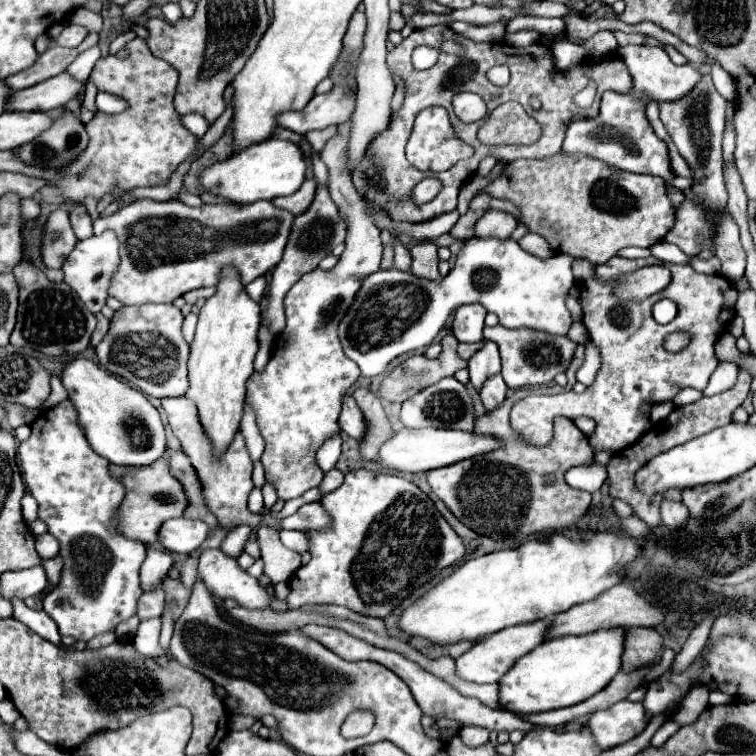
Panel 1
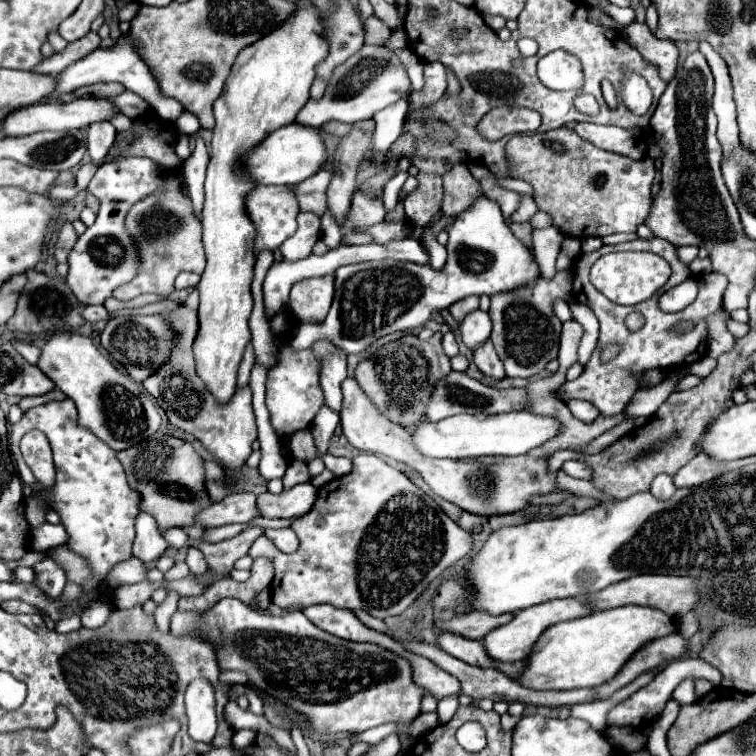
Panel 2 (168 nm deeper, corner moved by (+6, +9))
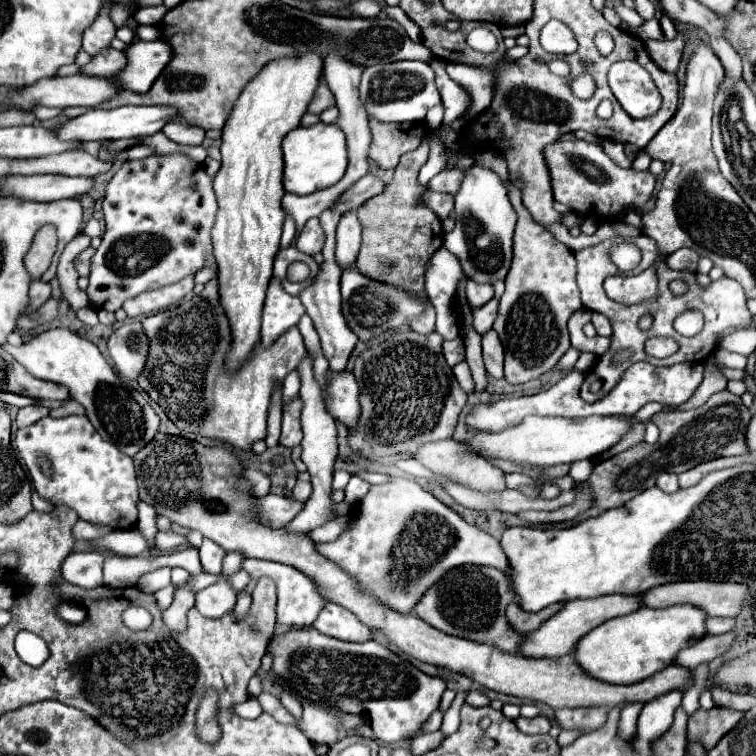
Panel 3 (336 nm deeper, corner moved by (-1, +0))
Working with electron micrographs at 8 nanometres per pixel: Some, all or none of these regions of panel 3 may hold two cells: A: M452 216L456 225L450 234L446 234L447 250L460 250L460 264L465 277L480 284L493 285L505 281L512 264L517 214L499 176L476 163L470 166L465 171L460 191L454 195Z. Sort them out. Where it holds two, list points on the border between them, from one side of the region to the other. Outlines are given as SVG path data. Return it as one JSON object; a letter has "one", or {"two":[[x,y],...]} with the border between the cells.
{"A":"one"}

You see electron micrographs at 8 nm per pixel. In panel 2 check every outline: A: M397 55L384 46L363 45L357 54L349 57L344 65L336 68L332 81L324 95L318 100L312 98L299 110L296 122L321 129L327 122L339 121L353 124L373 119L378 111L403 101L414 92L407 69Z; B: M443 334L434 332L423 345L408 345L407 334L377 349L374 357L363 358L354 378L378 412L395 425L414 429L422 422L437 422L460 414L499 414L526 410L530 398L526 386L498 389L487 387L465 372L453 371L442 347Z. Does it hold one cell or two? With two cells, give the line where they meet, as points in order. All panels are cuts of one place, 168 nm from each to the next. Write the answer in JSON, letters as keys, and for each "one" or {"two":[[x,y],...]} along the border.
{"A":"one","B":{"two":[[452,370],[434,387],[424,409],[427,420]]}}

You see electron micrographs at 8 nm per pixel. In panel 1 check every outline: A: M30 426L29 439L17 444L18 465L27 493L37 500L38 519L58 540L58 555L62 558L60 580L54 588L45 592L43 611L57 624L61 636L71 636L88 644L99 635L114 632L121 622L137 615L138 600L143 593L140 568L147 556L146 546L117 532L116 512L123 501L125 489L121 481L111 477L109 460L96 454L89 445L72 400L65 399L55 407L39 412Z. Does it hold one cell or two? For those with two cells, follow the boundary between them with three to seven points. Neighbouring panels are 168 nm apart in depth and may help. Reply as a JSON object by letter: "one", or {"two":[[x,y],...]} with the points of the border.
{"A":"one"}

